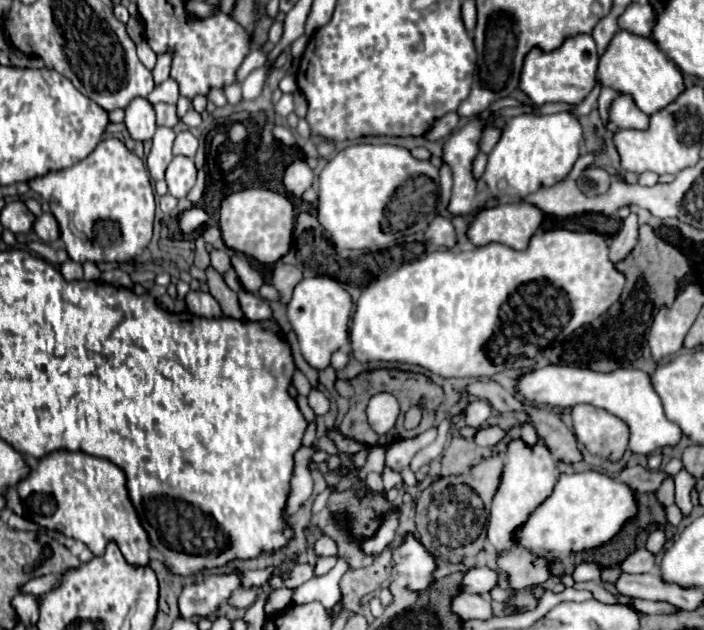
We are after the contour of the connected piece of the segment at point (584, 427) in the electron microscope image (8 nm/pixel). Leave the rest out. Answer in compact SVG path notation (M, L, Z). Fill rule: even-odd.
M594 405L572 407L572 419L576 439L588 453L606 461L620 461L624 457L630 431L622 419Z

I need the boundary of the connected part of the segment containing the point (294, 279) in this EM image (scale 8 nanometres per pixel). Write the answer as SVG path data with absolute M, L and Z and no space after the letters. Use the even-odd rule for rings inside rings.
M276 263L272 269L272 285L280 291L282 295L282 303L288 303L292 297L292 291L296 287L296 283L300 283L300 279L304 279L302 271L294 265L286 265L286 263Z

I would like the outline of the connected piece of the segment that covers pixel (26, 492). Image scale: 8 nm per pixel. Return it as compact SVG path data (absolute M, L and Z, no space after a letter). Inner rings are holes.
M66 449L44 455L38 465L16 485L4 491L6 509L34 521L44 529L60 531L66 537L82 541L94 555L102 555L108 541L114 539L132 565L148 565L148 535L128 499L126 477L114 463L86 453Z

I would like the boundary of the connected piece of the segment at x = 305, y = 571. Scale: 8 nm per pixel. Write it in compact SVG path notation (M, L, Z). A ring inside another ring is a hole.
M296 565L290 573L286 573L286 577L272 577L270 579L270 587L278 589L278 587L300 587L302 583L306 583L308 579L314 577L314 567L312 565Z

